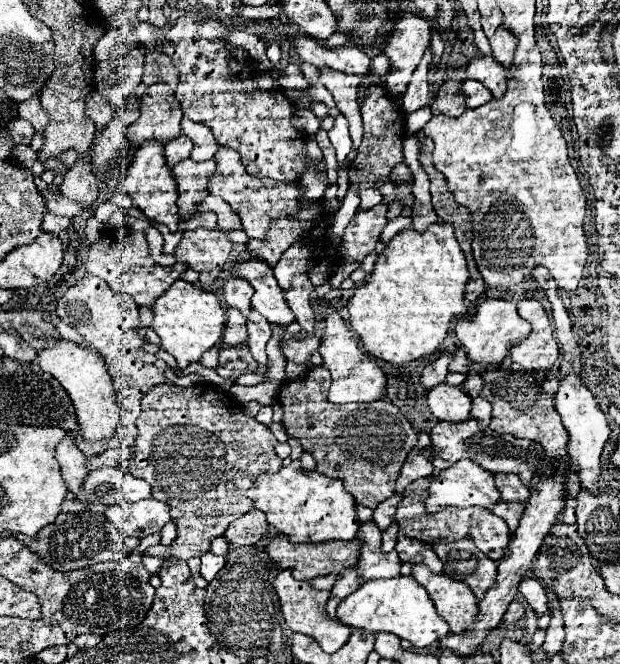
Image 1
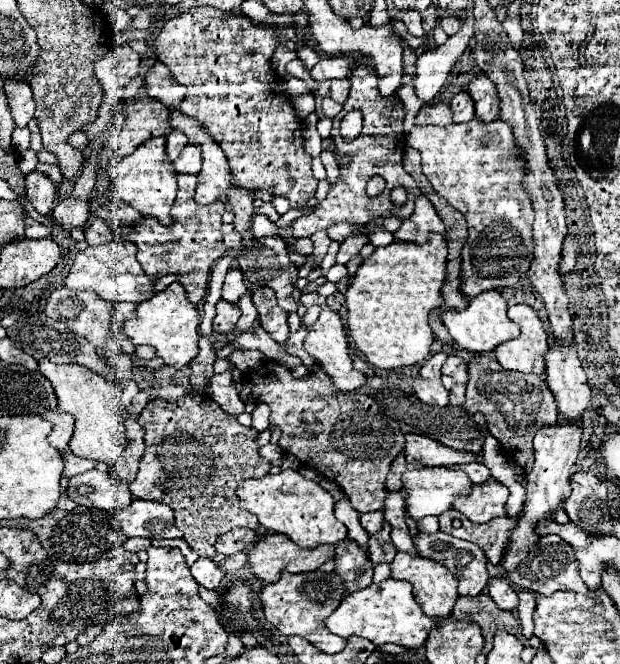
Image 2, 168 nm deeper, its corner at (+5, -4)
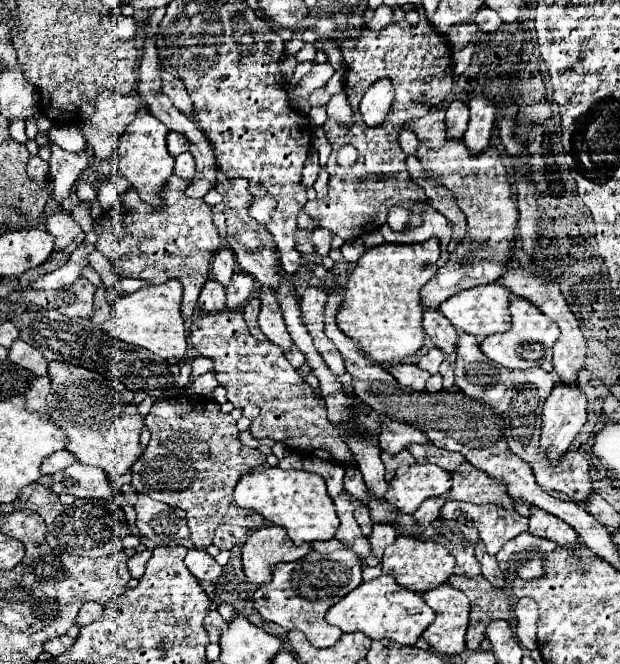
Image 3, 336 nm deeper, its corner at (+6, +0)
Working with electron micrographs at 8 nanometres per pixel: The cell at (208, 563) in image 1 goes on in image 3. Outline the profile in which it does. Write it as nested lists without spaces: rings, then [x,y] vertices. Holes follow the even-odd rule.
[[[188,550],[184,562],[200,582],[216,582],[222,574],[222,568],[216,564],[216,560],[202,550]]]

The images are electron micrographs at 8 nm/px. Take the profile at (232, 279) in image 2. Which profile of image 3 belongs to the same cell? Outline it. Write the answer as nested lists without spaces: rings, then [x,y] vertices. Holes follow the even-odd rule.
[[[224,244],[224,248],[222,248],[220,252],[216,252],[216,256],[214,256],[212,276],[214,276],[214,280],[218,280],[220,284],[228,286],[234,272],[236,272],[236,258],[232,256],[232,250]]]

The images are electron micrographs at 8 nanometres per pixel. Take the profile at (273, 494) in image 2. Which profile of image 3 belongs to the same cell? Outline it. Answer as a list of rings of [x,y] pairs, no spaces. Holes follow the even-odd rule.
[[[276,466],[246,474],[238,480],[234,488],[234,502],[240,508],[248,508],[262,514],[268,522],[282,526],[296,546],[300,546],[302,542],[330,540],[334,538],[334,532],[340,526],[334,502],[326,492],[324,478],[306,470],[282,470]]]

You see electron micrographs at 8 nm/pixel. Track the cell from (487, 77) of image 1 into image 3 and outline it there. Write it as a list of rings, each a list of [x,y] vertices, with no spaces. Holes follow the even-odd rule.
[[[478,94],[468,102],[468,108],[470,108],[470,124],[468,130],[464,132],[464,142],[472,152],[482,152],[490,142],[490,134],[496,120],[496,106],[490,98]]]

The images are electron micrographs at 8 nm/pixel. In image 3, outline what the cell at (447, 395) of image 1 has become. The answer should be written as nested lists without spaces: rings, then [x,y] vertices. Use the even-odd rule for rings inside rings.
[[[398,364],[398,366],[394,366],[394,368],[390,370],[390,374],[392,374],[402,386],[408,386],[408,388],[412,388],[412,390],[416,390],[416,392],[424,392],[424,390],[426,390],[426,382],[428,382],[428,378],[430,378],[428,372],[420,370],[420,368],[414,366],[414,364]]]

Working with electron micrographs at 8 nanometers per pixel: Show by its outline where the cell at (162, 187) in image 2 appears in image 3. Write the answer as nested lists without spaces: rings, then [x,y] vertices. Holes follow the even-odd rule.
[[[142,108],[138,114],[136,114],[136,120],[130,124],[134,126],[136,130],[132,132],[124,132],[124,136],[120,138],[120,144],[118,144],[118,174],[124,178],[130,180],[132,188],[138,192],[138,196],[160,208],[164,198],[162,198],[162,192],[164,192],[164,184],[166,184],[166,178],[172,174],[174,170],[174,156],[168,152],[166,148],[166,136],[168,136],[168,128],[156,120],[152,114],[148,114],[146,108]]]

